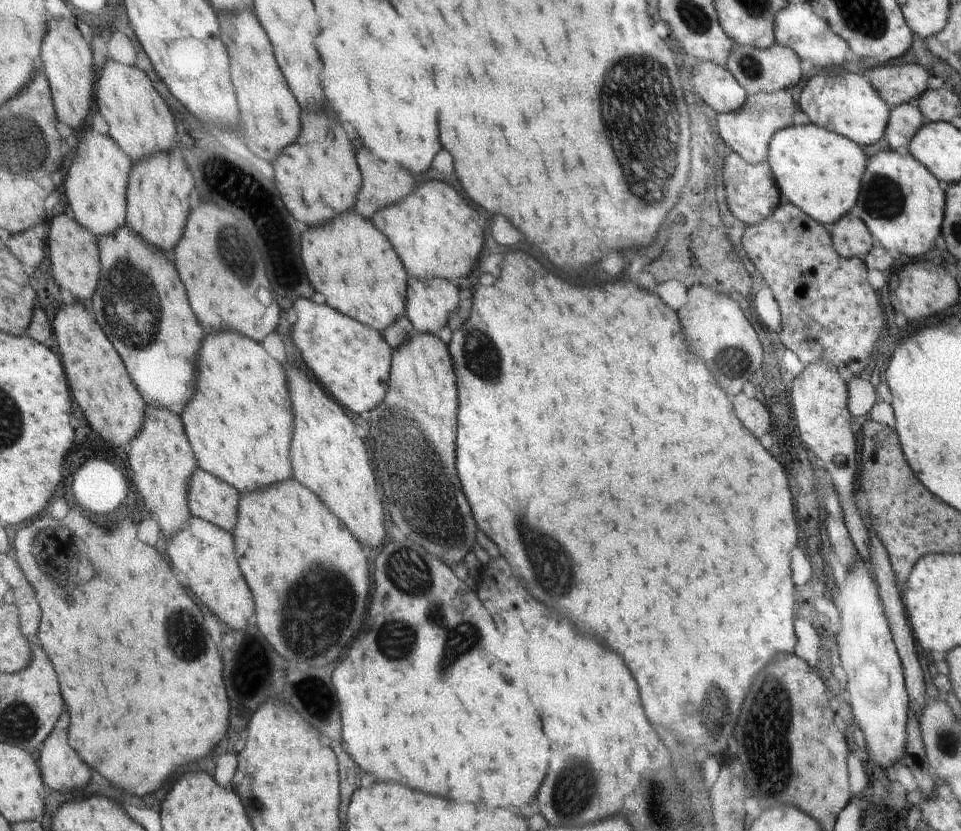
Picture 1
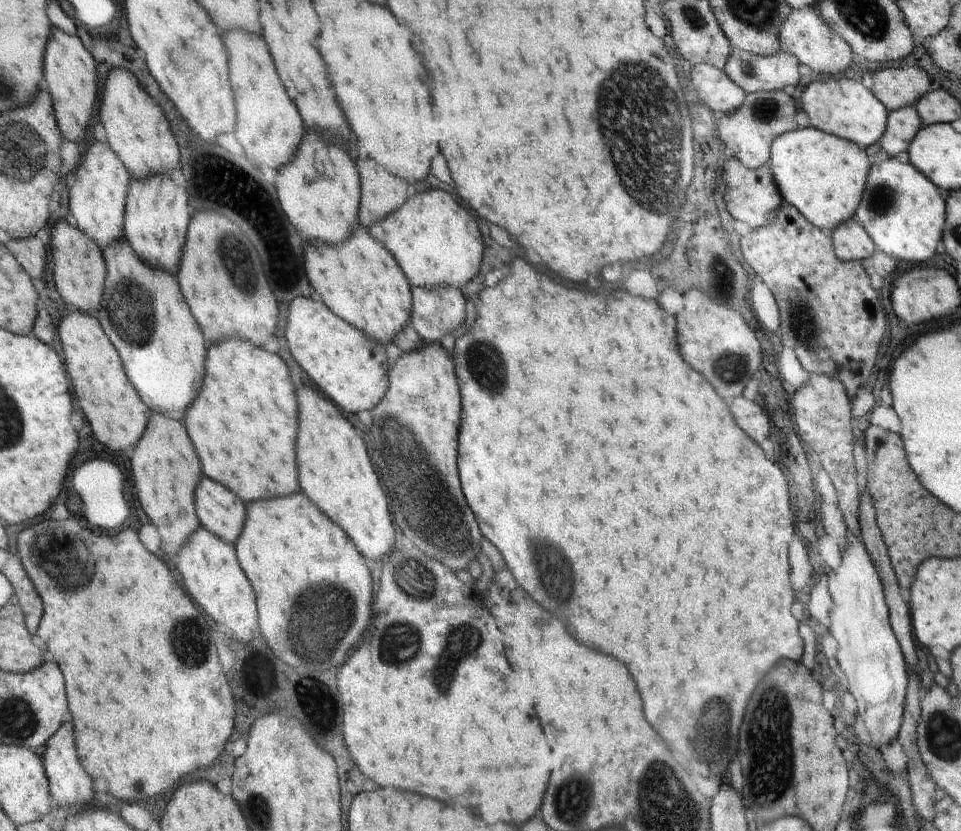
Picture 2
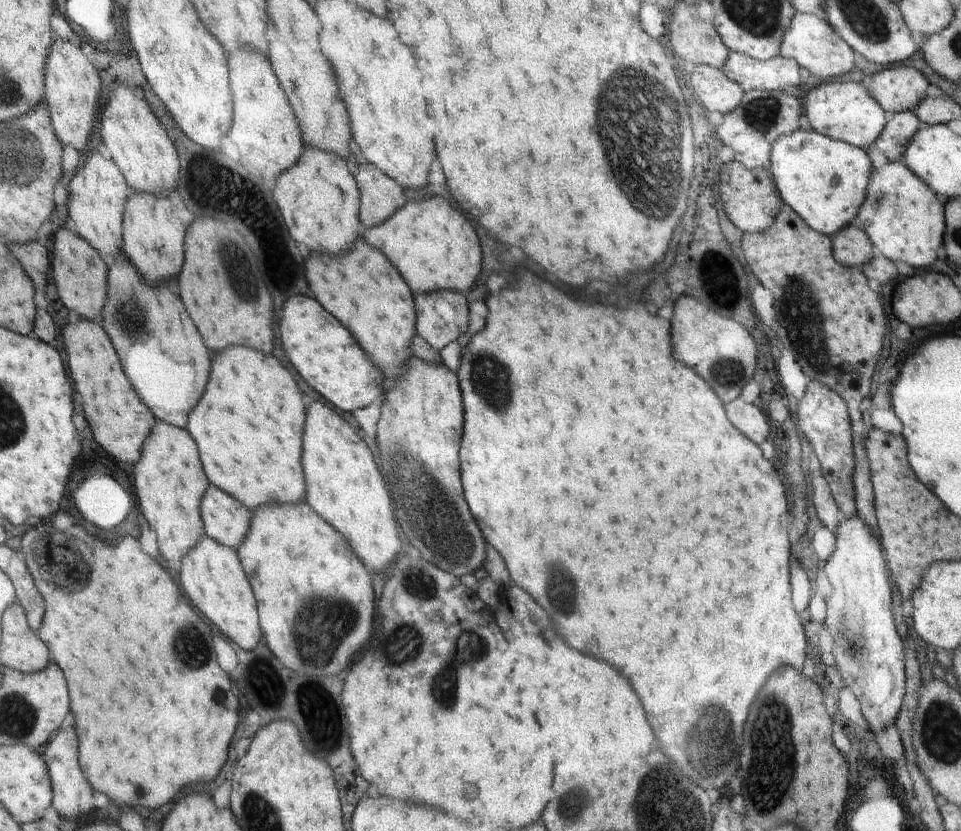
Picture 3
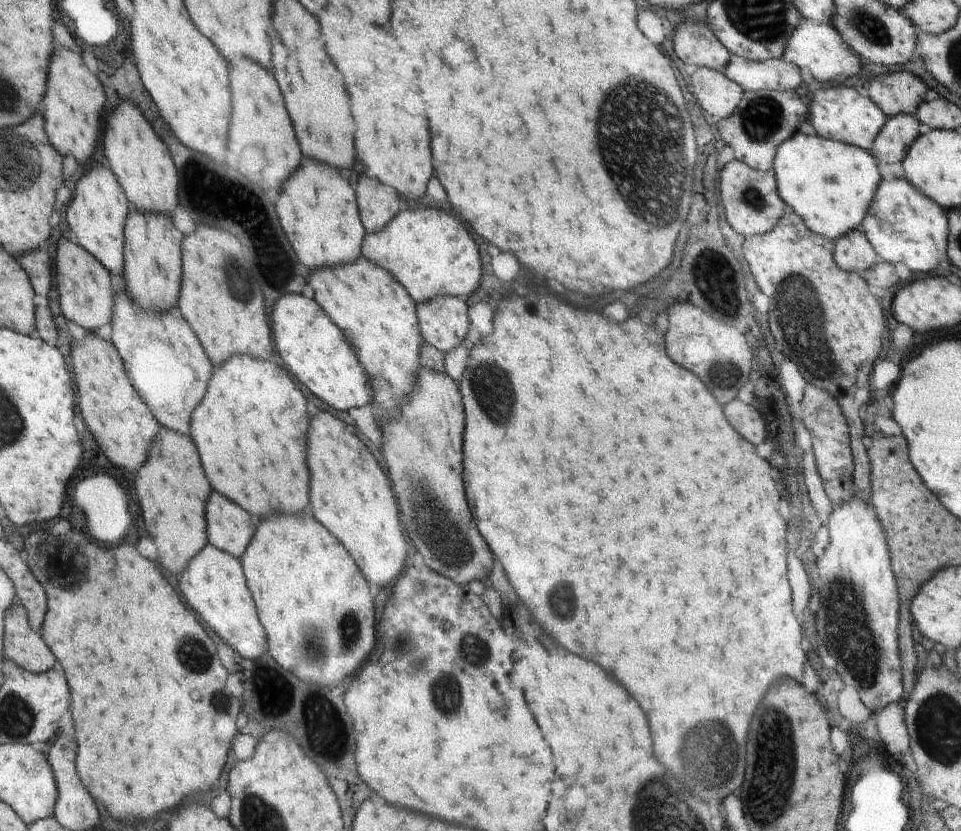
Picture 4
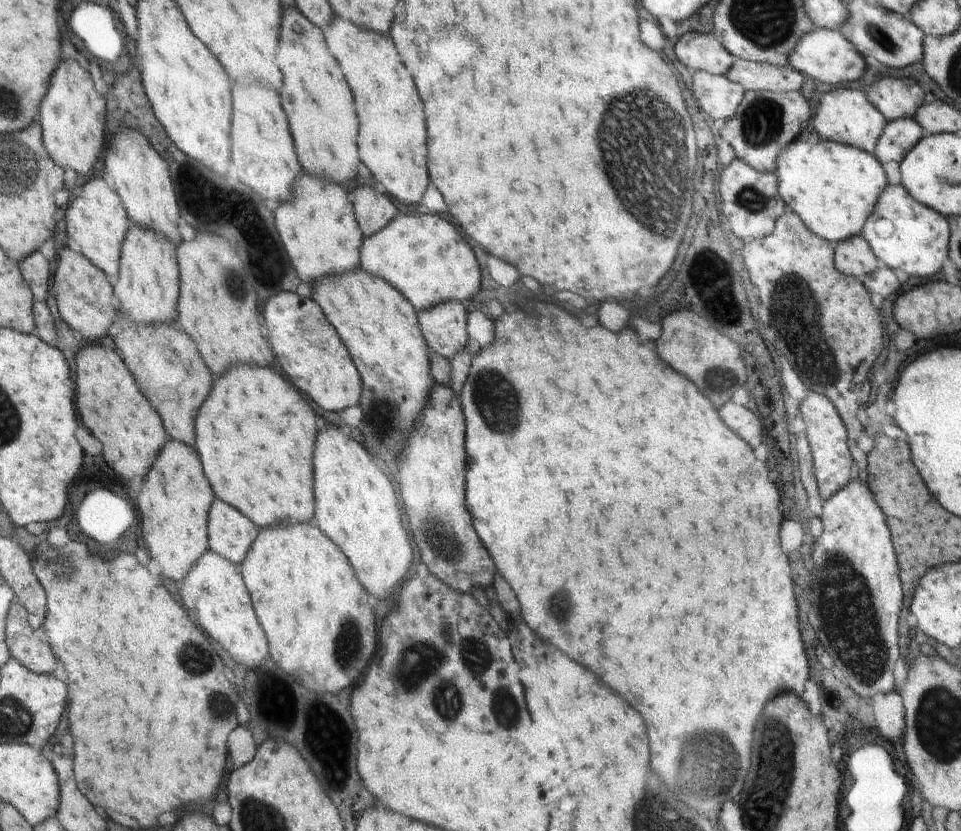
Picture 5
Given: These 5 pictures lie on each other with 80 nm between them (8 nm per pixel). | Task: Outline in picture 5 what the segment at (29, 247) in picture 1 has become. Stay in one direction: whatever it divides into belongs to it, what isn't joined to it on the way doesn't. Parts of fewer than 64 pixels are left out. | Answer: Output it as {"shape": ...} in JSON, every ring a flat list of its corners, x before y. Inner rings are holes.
{"shape":[[42,252,34,253,34,256,27,256,20,265,22,272,26,272,26,280,33,288,34,294,39,301,46,301,50,298,52,287,52,264]]}

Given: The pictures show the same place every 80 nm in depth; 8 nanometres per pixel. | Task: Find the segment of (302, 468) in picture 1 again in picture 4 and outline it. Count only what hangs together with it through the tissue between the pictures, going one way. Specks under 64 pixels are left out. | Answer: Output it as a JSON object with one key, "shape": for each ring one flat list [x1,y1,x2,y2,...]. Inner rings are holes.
{"shape":[[327,411,314,416,314,432,310,432,314,504,310,506,314,518,322,520,322,524,350,548,350,554,358,560,358,568,366,572,366,580,384,586,400,574,406,560,406,540,398,518,398,506,386,474,362,440,346,432,346,427,347,424]]}

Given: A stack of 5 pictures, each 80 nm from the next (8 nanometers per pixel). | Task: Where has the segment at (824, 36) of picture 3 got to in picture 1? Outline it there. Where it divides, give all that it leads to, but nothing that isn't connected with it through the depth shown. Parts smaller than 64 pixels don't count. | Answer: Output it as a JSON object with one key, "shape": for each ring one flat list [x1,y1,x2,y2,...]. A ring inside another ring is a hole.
{"shape":[[789,3,776,16,776,42,793,49,802,60,810,60,815,66,840,67,846,60,849,43,833,31,830,24,819,17,808,3]]}

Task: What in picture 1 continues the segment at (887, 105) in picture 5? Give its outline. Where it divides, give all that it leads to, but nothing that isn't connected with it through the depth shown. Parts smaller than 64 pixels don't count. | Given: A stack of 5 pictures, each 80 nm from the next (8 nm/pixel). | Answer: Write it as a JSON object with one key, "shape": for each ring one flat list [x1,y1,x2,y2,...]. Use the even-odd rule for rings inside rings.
{"shape":[[906,63,877,66,867,72,870,84,891,107,915,103,928,88,928,72,922,65]]}

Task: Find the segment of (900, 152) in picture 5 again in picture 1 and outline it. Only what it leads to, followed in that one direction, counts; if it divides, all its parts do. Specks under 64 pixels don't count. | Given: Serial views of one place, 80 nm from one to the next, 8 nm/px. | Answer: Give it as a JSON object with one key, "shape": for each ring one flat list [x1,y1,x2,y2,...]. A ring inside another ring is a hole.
{"shape":[[904,103,894,107,890,112,890,120,884,136,889,148,894,150,906,148,925,123,926,118,916,103]]}

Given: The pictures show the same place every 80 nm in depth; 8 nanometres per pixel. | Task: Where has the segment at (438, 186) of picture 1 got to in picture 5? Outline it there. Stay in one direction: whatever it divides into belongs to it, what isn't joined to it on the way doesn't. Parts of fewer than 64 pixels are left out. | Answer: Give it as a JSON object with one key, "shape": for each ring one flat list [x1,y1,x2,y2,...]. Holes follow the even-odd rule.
{"shape":[[401,214,376,235,366,237,361,250,362,268,390,280,410,296,410,304,420,310,436,307,446,300,470,302,480,286,480,268,462,234,448,220,434,214]]}

